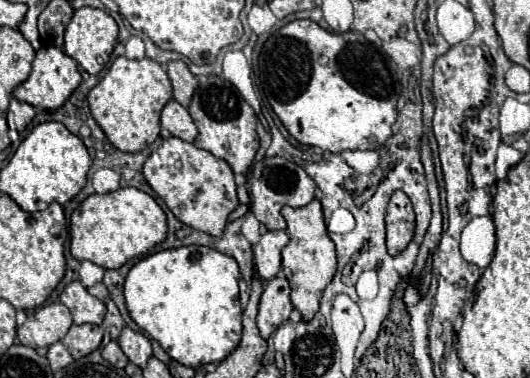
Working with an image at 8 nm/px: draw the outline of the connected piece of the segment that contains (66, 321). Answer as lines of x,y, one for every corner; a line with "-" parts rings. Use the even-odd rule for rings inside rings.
49,303
29,313
27,321
17,329
17,339
33,349
49,347
61,341
71,325
71,313
63,303

